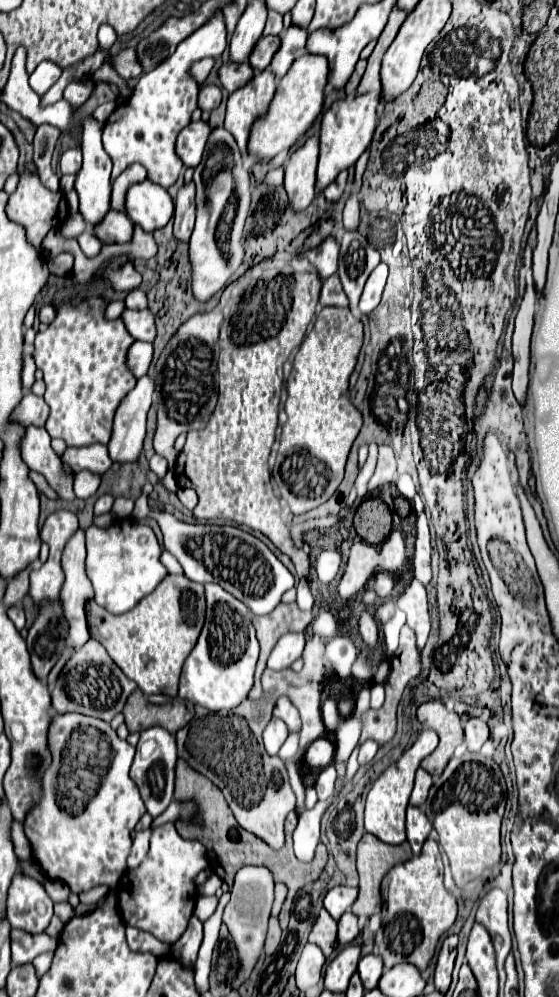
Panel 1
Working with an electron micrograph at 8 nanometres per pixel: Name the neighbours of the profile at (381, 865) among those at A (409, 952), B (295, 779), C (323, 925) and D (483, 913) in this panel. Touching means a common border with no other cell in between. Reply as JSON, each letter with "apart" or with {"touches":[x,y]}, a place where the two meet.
{"A":{"touches":[398,864]},"B":"apart","C":"apart","D":"apart"}

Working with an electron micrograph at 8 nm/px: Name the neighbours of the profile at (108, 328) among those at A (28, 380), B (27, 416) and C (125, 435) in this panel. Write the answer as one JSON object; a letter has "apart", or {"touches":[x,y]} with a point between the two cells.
{"A":{"touches":[33,360]},"B":{"touches":[48,409]},"C":{"touches":[117,409]}}

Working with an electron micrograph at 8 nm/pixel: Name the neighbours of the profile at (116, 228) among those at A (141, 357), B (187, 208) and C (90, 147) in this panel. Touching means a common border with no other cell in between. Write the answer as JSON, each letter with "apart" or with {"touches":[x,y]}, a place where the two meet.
{"A":"apart","B":"apart","C":{"touches":[102,219]}}

